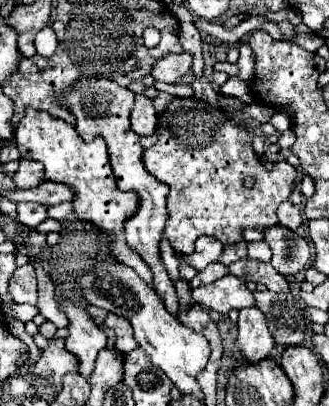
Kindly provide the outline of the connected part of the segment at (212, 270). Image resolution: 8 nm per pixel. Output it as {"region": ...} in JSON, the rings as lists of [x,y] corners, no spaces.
{"region":[[[211,263],[211,265],[207,265],[203,271],[199,271],[199,273],[189,281],[189,287],[195,289],[195,287],[199,287],[199,285],[213,283],[213,281],[217,281],[219,277],[223,277],[223,275],[227,275],[227,273],[229,273],[229,269],[227,269],[223,263]]]}

